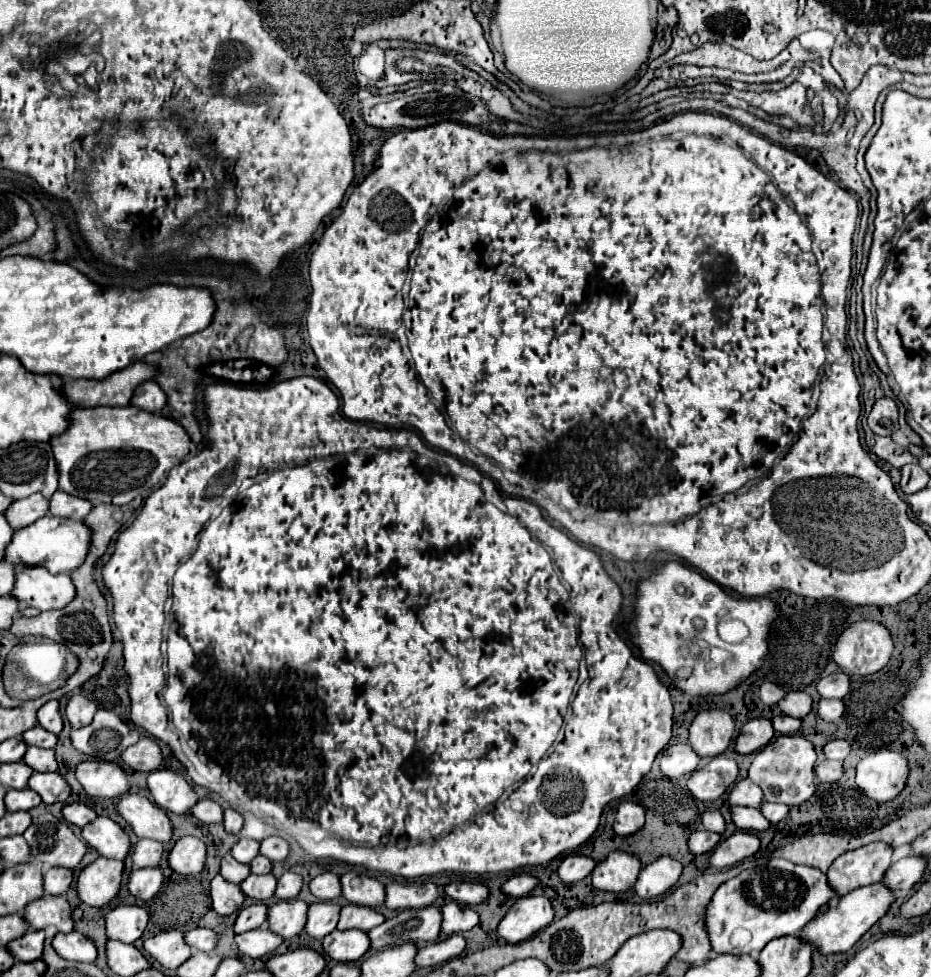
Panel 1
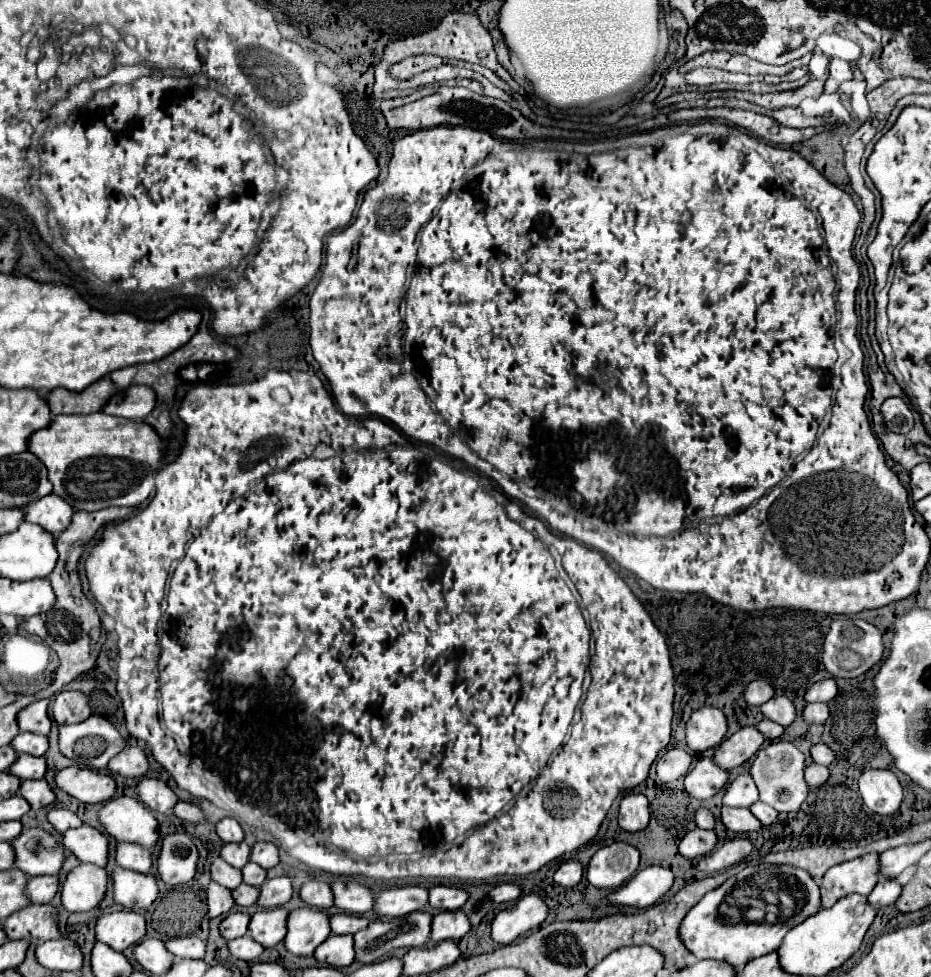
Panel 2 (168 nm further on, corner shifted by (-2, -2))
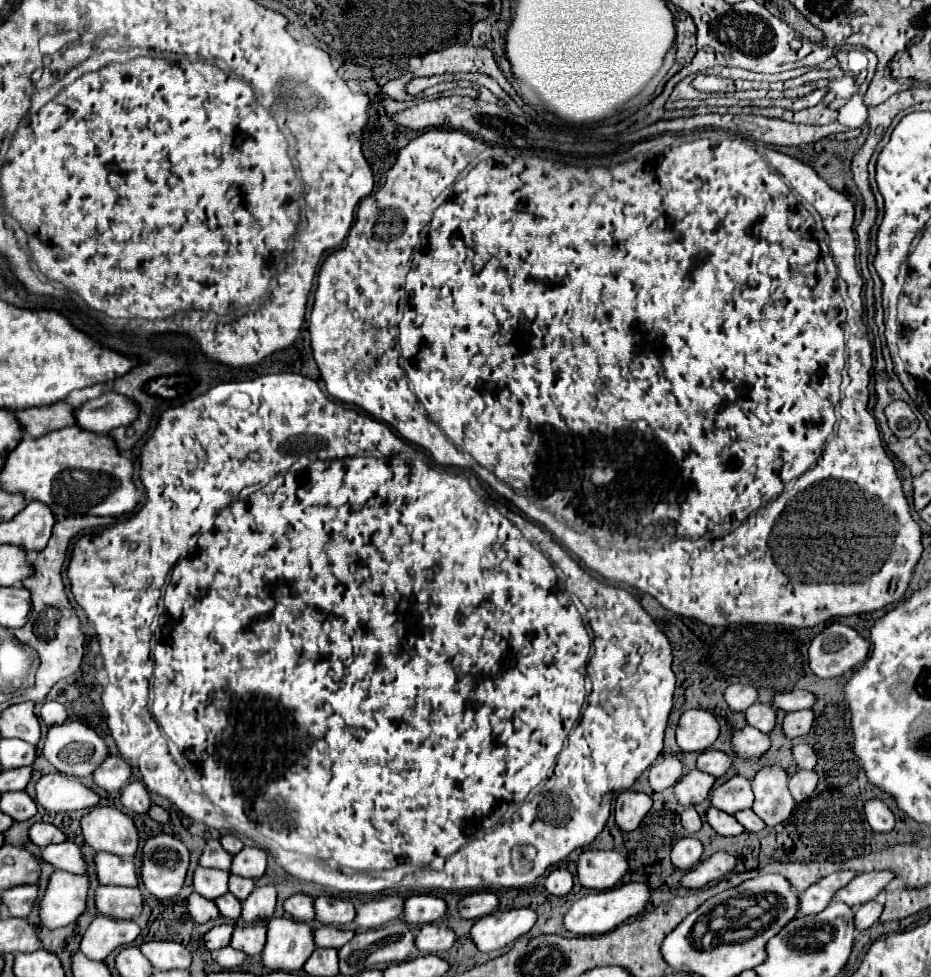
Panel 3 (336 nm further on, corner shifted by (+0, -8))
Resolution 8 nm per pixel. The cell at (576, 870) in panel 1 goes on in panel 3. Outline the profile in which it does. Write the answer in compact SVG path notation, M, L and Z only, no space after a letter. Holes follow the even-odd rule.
M565 868L553 870L545 878L545 888L553 896L567 896L571 892L571 888L573 888L573 876L571 876L571 872L565 870Z

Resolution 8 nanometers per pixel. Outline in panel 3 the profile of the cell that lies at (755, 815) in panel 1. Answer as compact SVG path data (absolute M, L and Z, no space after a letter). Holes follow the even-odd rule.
M713 806L707 808L707 814L705 814L705 816L707 816L709 826L711 826L717 834L721 834L721 836L737 836L737 834L743 832L741 824L739 824L733 816L729 816L729 814L721 812L721 810L715 810Z

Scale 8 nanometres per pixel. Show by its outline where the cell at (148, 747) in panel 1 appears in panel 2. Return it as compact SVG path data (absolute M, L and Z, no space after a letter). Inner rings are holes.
M127 746L109 762L109 770L121 776L141 778L149 770L147 752L141 746Z

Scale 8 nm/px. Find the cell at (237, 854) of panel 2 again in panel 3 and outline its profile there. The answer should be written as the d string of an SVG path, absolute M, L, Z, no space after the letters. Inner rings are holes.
M207 840L201 856L199 856L199 864L203 868L219 868L219 870L229 870L231 866L231 854L223 850L223 846L219 844L219 840Z

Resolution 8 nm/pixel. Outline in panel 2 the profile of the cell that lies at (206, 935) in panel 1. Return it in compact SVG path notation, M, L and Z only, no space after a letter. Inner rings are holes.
M197 936L187 938L171 938L167 940L167 950L177 958L203 958L205 956L205 942Z

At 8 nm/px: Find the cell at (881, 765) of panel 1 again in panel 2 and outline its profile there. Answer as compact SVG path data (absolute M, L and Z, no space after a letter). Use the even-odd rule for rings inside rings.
M887 768L865 770L859 778L859 794L867 808L883 816L897 812L901 804L899 778Z

